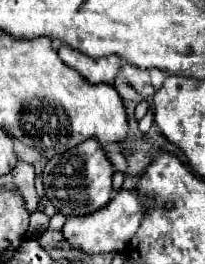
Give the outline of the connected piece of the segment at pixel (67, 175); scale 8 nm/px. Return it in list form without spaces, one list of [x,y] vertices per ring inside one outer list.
[[[86,141],[62,155],[46,158],[49,160],[42,171],[46,197],[66,217],[90,215],[90,213],[102,209],[102,205],[106,205],[112,199],[114,167],[112,167],[110,159],[106,157],[106,151],[102,149],[102,145],[98,145],[98,141]]]

